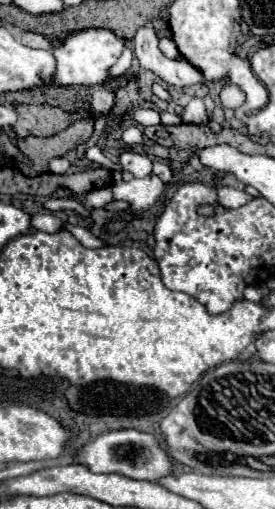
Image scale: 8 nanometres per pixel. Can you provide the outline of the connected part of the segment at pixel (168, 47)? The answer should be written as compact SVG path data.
M161 38L160 50L162 50L162 54L169 59L176 59L180 56L178 48L176 48L176 44L174 44L172 38Z

